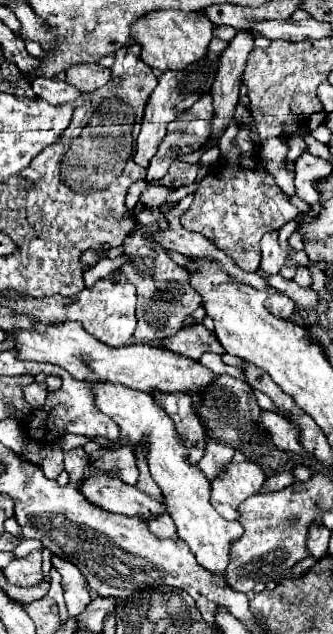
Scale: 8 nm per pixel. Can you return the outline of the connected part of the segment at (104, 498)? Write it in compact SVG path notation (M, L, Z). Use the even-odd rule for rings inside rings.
M107 474L89 476L81 482L79 492L95 506L101 506L109 512L125 514L125 516L141 516L151 518L163 512L163 506L145 494L141 494L135 486L125 484L119 478L109 478Z

